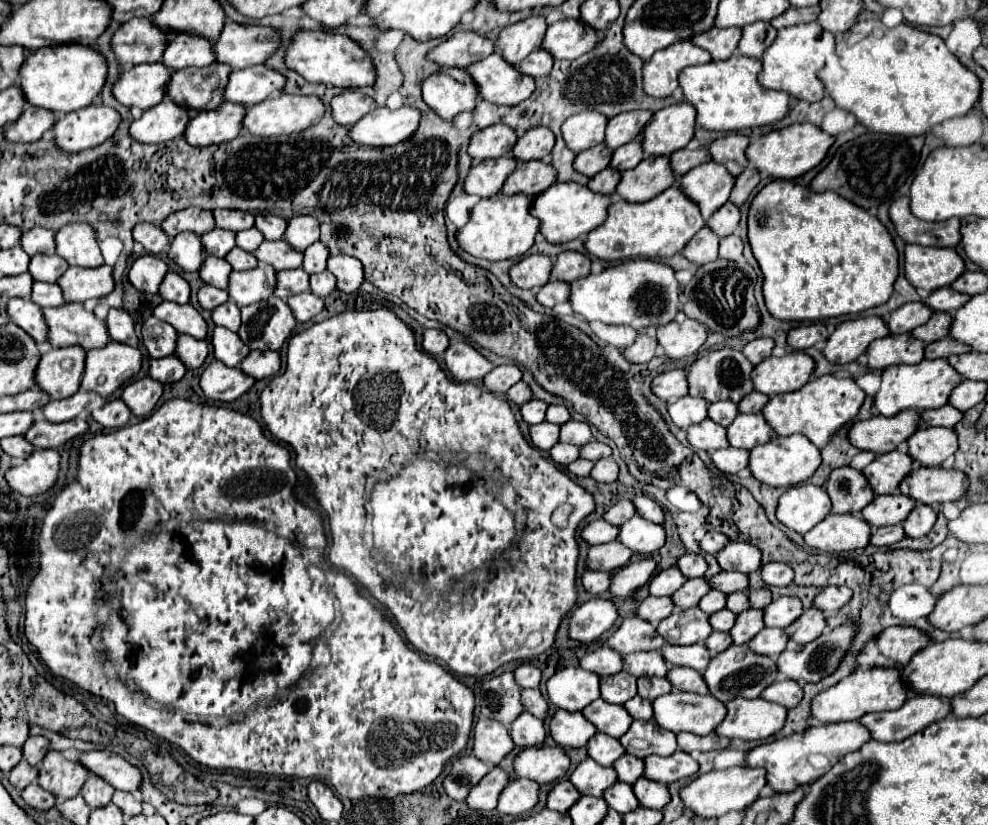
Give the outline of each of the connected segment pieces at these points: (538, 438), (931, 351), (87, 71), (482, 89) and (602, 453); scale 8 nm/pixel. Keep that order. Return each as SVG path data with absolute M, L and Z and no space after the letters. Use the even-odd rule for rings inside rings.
M541 422L541 424L535 424L535 426L529 428L531 442L539 450L551 450L557 444L557 440L559 440L557 432L559 432L559 426L547 424L547 422Z
M949 336L939 340L939 342L931 342L925 346L925 358L927 360L933 360L933 358L949 358L953 354L965 354L969 352L971 348L967 348L965 344L959 344L955 340L951 340Z
M57 44L31 52L19 68L19 88L27 104L51 112L75 112L99 96L107 78L105 58L89 46Z
M491 54L467 68L477 92L483 100L497 106L515 106L531 96L535 80L531 76L519 76L519 70L499 56Z
M591 440L589 444L581 446L581 450L579 450L579 458L591 460L591 462L597 462L597 460L609 458L609 456L611 456L611 448L607 444L597 442L597 440Z

